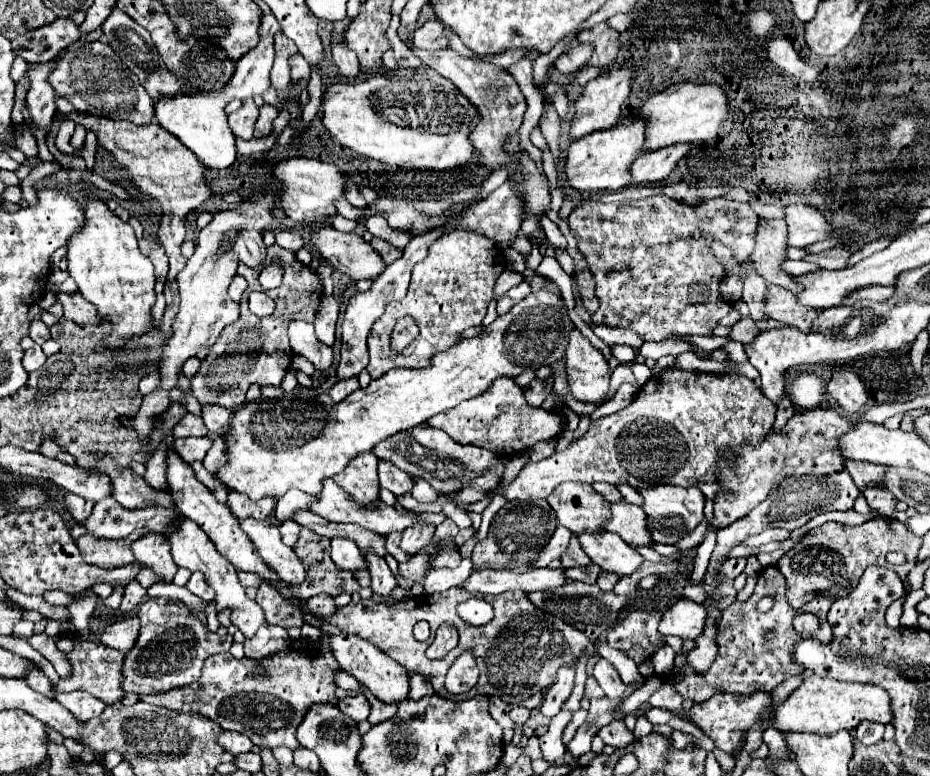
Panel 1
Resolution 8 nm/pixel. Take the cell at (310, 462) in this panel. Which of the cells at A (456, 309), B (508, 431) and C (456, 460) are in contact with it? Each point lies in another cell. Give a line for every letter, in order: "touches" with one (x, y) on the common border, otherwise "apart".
A: touches (420, 367)
B: touches (470, 398)
C: touches (395, 434)

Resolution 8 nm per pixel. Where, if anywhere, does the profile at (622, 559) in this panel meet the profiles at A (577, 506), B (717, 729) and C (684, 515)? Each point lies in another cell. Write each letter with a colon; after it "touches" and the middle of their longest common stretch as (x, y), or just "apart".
A: touches (590, 530)
B: apart
C: apart

